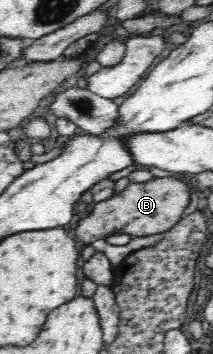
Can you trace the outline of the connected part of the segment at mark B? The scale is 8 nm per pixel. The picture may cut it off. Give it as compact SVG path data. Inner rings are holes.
M153 177L148 182L132 182L121 193L92 204L88 215L78 221L75 238L77 242L90 245L110 234L129 234L131 238L163 234L183 217L189 202L189 184L176 177Z

